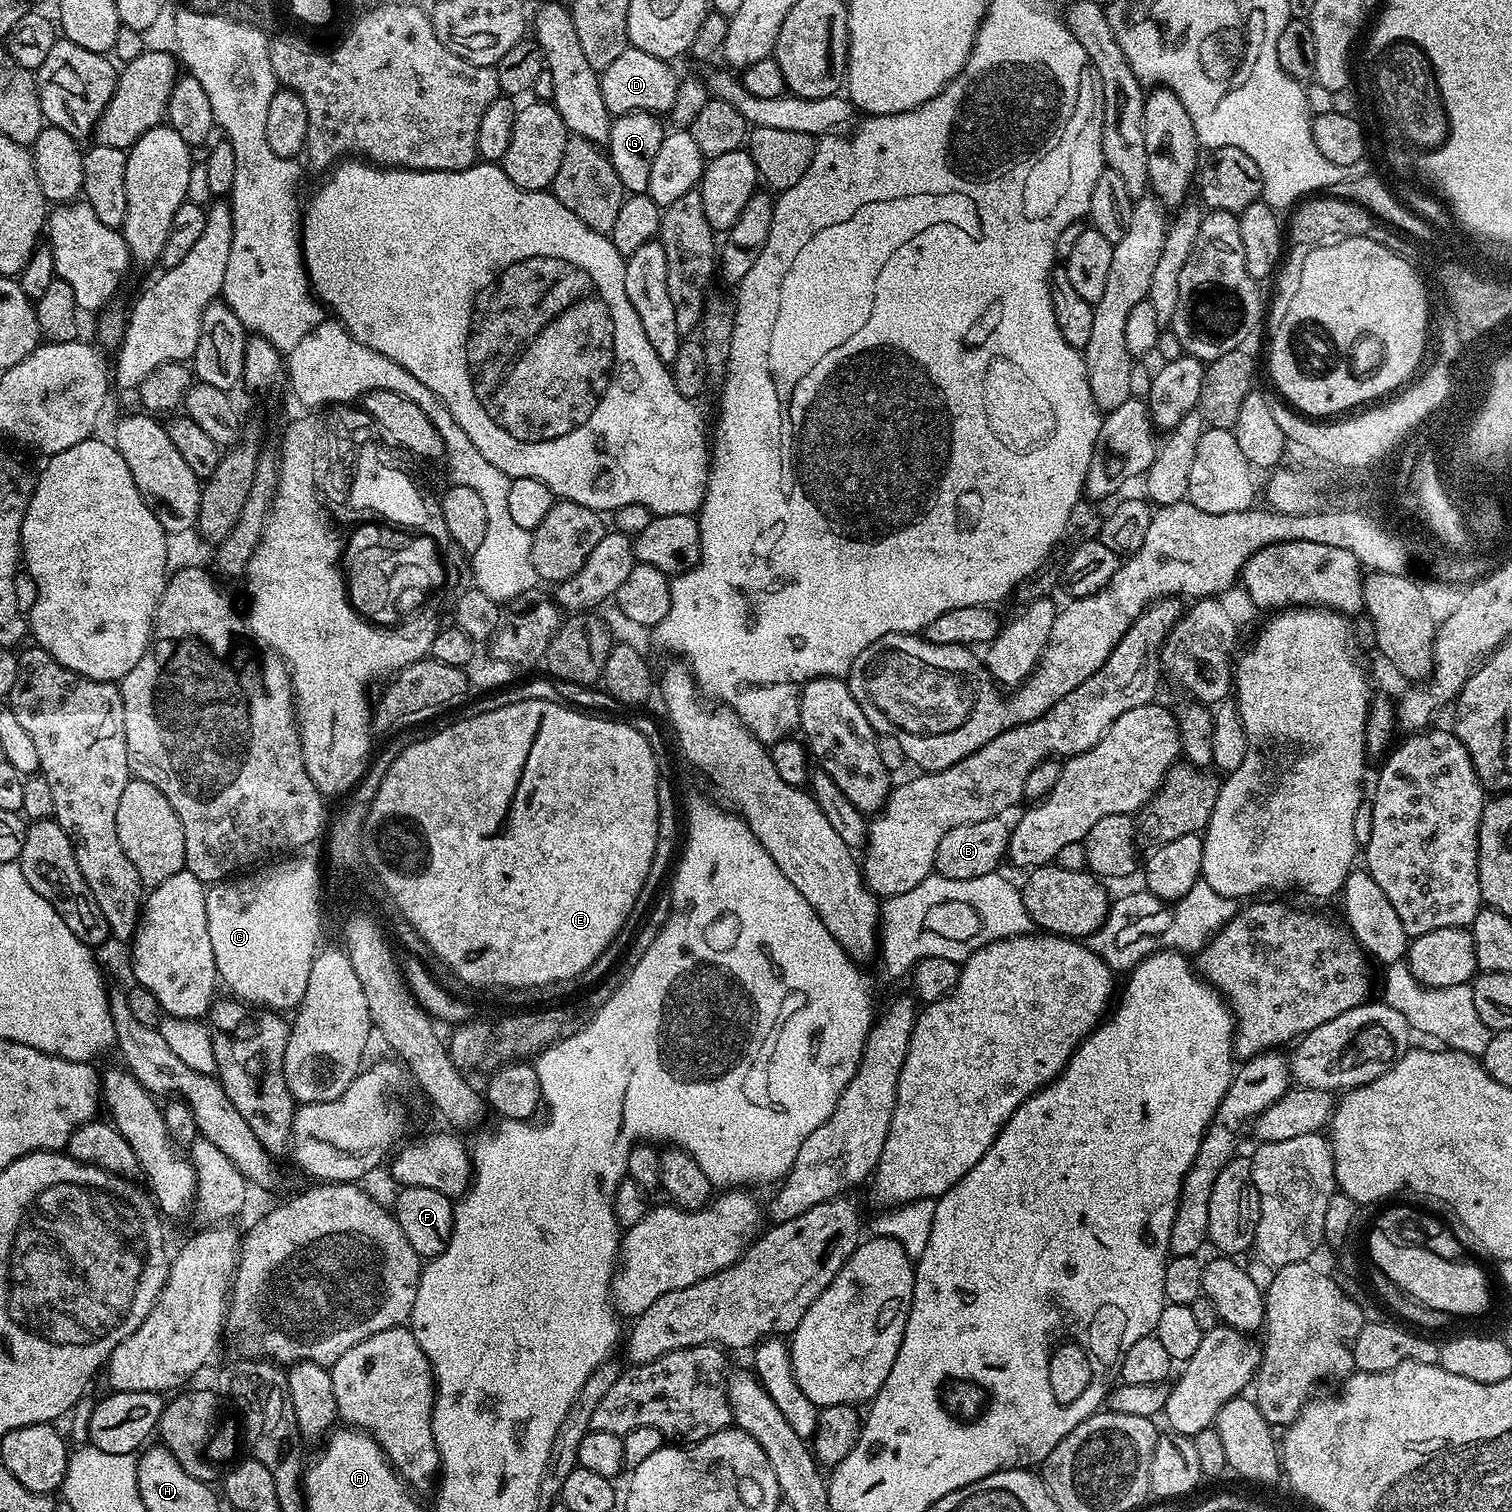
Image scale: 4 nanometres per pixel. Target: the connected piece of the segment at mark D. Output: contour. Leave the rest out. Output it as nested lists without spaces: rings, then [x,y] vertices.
[[[628,47],[622,52],[617,61],[606,66],[606,70],[600,73],[600,85],[602,86],[602,102],[606,102],[606,110],[612,117],[625,116],[631,112],[651,112],[653,114],[671,113],[674,106],[674,96],[678,94],[680,80],[673,65],[665,60],[654,58],[645,51],[634,47]]]

